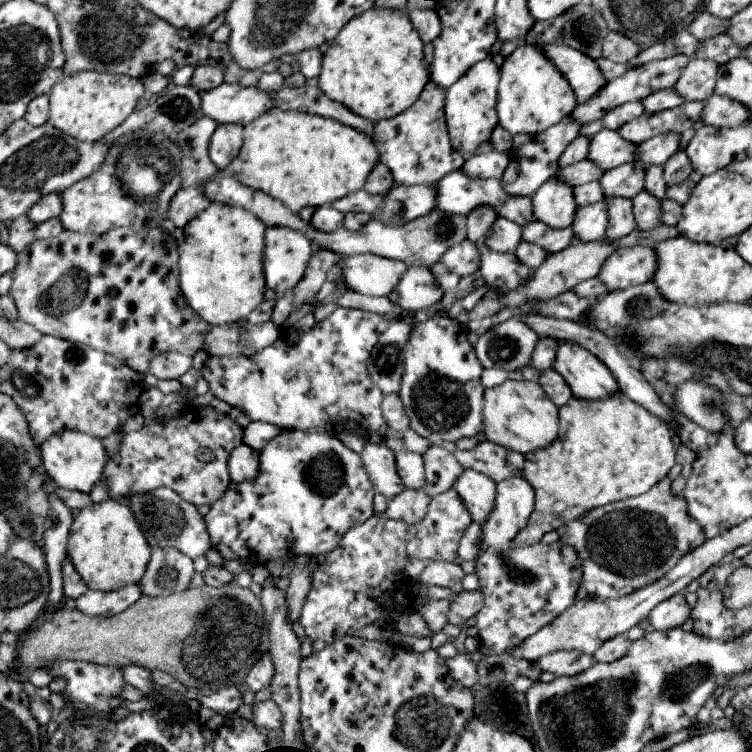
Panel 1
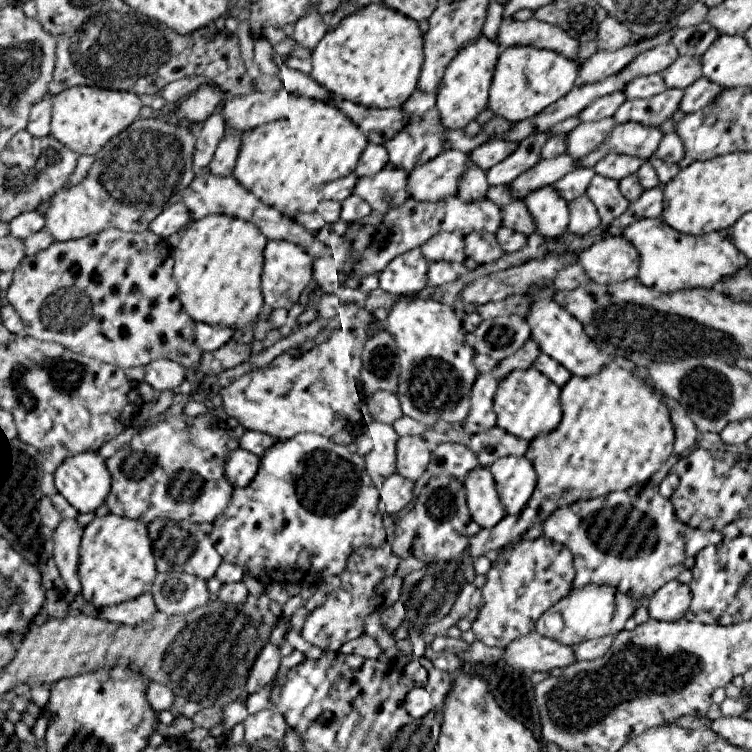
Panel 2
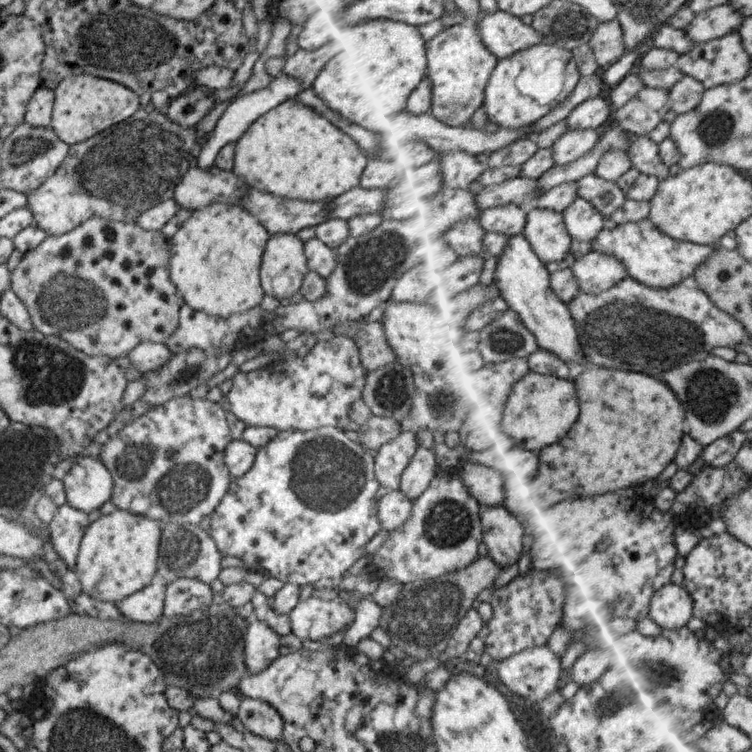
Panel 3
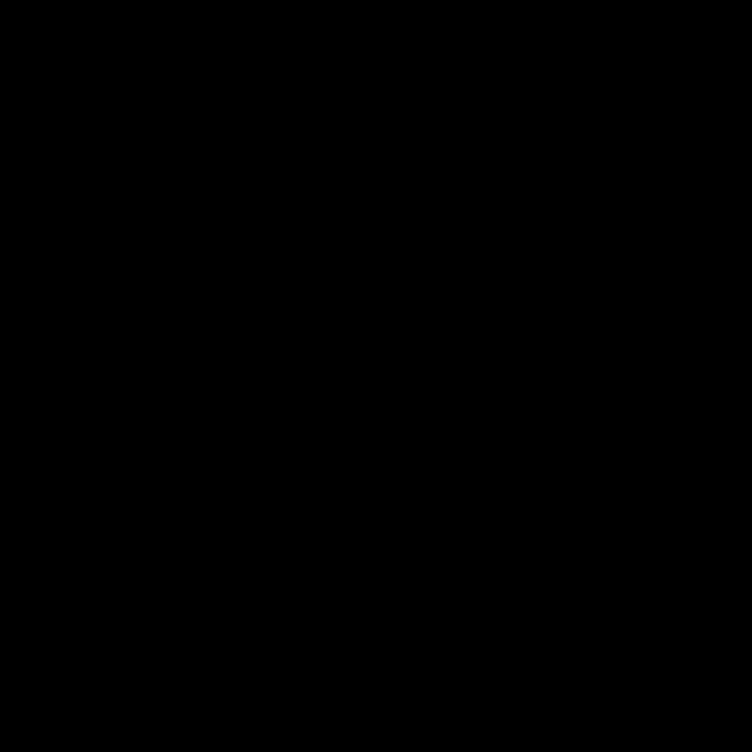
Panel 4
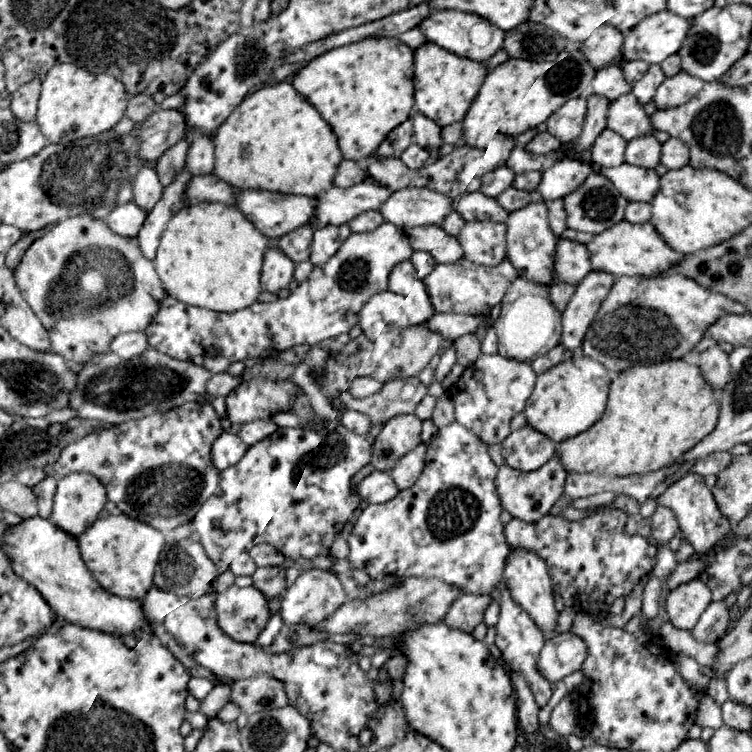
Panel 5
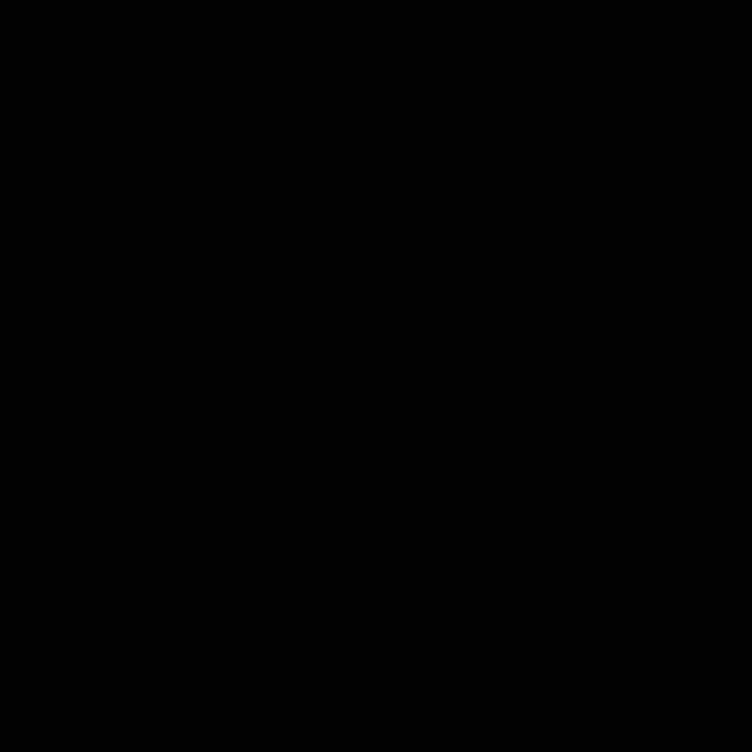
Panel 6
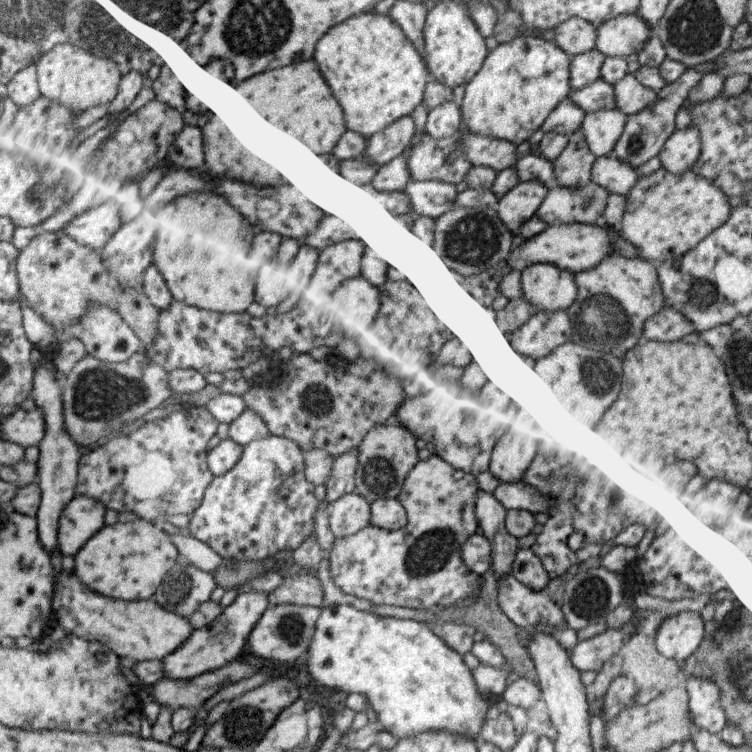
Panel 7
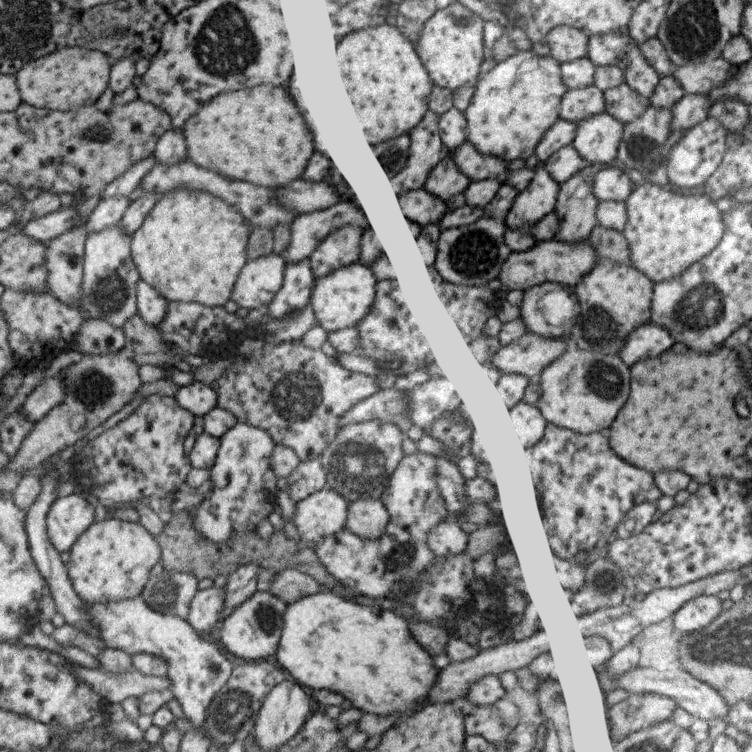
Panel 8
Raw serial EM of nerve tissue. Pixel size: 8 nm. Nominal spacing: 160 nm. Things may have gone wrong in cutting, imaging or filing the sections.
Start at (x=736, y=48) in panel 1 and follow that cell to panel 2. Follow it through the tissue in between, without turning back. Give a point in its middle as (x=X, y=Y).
(x=694, y=41)

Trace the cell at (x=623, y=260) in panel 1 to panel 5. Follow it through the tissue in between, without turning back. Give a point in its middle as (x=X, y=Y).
(x=588, y=293)

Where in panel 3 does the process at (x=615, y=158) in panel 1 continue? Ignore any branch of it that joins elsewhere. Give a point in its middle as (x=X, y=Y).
(x=573, y=145)

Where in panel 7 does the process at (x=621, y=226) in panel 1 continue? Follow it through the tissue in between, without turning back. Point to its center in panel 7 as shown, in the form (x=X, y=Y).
(x=531, y=168)

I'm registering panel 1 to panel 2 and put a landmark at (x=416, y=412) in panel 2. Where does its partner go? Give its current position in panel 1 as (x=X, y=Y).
(x=419, y=424)

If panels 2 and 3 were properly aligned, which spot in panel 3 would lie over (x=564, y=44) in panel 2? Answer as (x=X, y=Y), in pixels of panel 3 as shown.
(x=564, y=49)

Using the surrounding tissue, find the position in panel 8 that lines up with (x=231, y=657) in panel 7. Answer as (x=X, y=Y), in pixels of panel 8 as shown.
(x=217, y=647)

